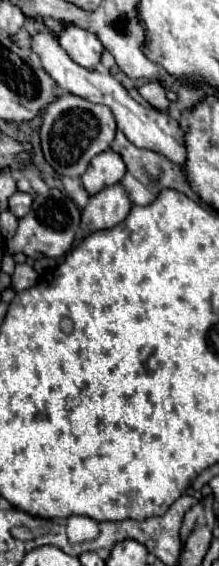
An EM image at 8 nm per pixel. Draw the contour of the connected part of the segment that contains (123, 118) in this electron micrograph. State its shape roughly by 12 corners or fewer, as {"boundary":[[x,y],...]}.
{"boundary":[[49,31],[31,37],[43,69],[69,93],[107,105],[125,137],[187,161],[173,117],[139,105],[107,71],[85,71]]}

